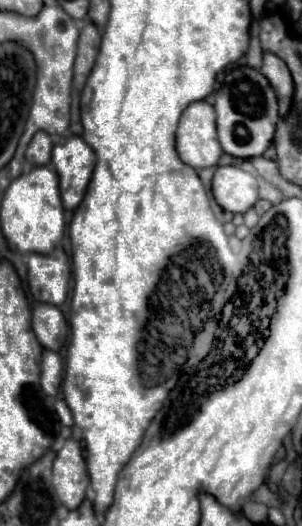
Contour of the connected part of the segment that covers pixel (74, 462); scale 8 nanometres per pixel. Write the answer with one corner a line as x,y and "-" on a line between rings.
68,438
54,460
54,490
62,504
70,510
78,508
88,488
88,468
82,456
82,448
74,438

